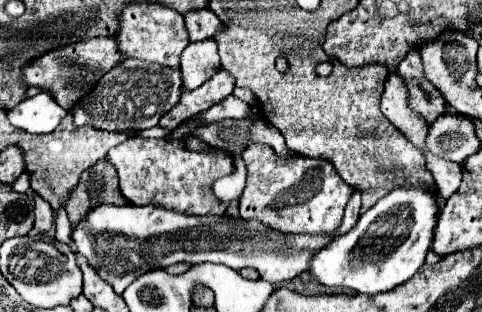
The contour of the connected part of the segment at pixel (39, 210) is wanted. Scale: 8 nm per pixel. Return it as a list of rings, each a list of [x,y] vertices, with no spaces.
[[[35,192],[33,200],[35,200],[35,230],[43,234],[53,226],[53,208],[45,200],[41,200],[41,196],[37,196]]]

